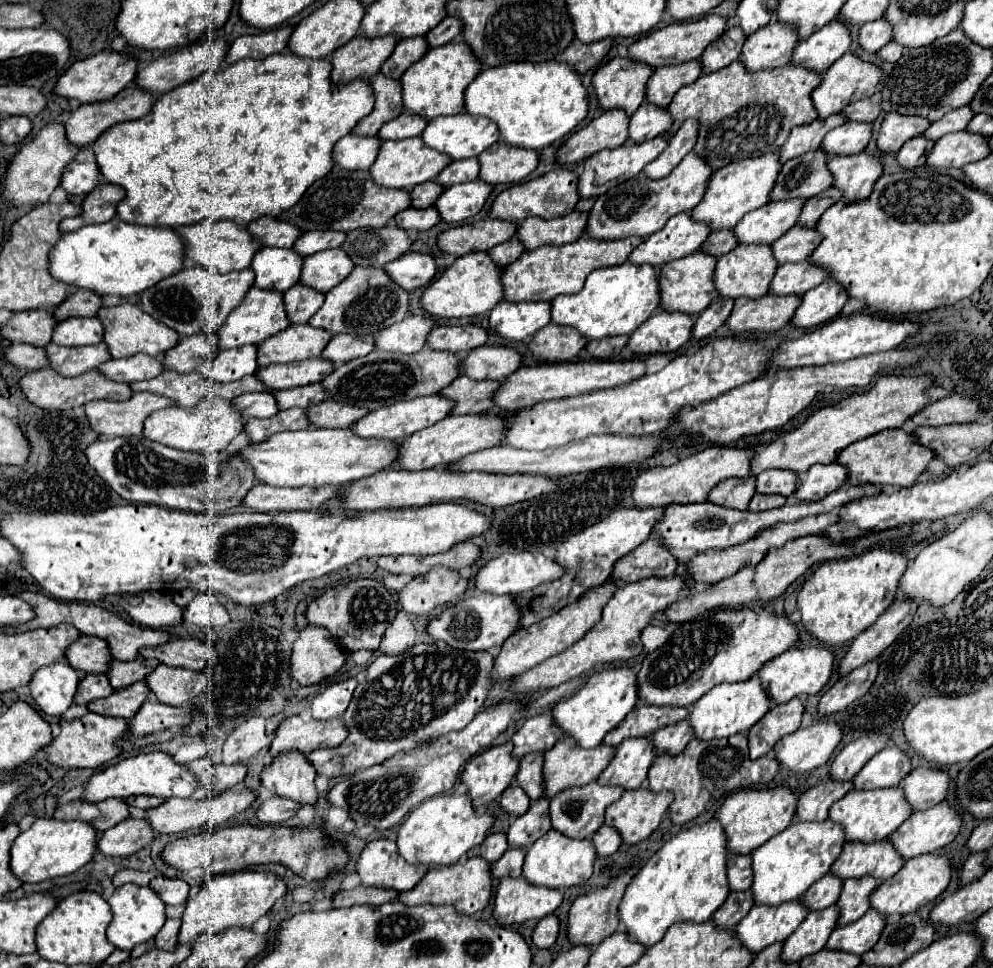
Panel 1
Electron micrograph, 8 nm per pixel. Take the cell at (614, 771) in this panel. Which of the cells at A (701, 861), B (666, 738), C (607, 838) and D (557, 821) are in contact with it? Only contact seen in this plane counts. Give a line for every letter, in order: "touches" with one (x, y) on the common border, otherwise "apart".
A: apart
B: touches (653, 745)
C: apart
D: touches (610, 784)

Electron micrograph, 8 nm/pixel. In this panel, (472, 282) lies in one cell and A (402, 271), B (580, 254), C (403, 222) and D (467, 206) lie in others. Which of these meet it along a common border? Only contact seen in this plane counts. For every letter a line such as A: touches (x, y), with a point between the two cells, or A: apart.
A: touches (431, 279)
B: touches (501, 284)
C: apart
D: apart

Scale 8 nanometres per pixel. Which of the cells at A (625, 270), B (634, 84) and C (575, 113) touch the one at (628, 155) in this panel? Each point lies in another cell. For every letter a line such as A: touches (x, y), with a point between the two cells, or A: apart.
A: apart
B: apart
C: apart

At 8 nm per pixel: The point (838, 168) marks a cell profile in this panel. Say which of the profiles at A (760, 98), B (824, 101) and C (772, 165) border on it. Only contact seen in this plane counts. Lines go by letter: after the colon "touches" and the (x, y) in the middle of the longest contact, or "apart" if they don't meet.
A: apart
B: apart
C: apart

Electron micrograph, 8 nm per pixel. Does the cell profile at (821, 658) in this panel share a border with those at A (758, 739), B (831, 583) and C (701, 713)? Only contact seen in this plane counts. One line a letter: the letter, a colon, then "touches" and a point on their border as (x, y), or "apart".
A: touches (787, 701)
B: touches (825, 646)
C: touches (763, 688)

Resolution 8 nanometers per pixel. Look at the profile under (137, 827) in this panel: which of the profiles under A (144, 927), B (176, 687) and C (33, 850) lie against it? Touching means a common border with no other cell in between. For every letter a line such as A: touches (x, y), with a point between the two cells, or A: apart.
A: apart
B: apart
C: touches (95, 842)

